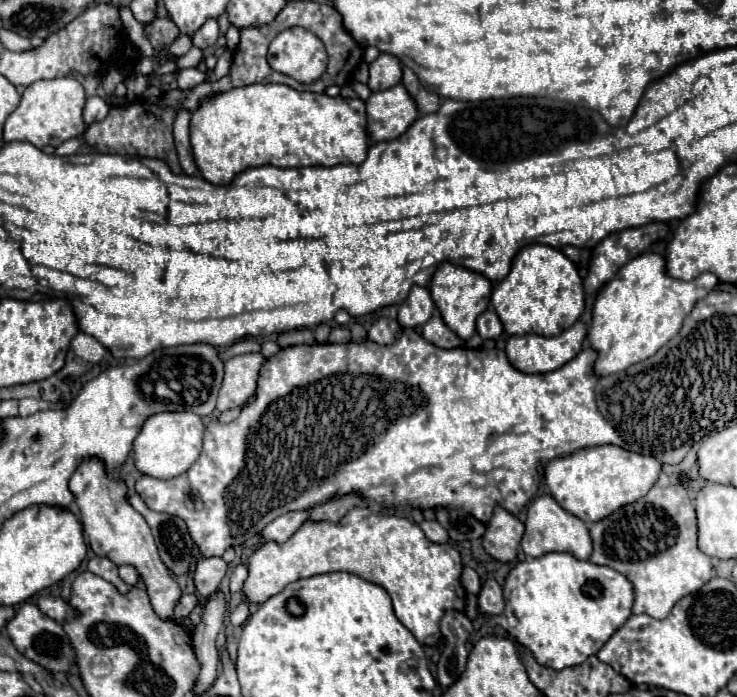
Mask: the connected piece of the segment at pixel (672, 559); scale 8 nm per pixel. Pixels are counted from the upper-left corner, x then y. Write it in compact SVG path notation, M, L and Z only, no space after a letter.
M652 486L650 492L640 500L626 504L620 510L612 512L610 516L590 524L590 536L594 544L590 562L614 568L632 582L634 586L632 614L648 614L658 620L666 618L680 598L696 592L700 586L704 586L704 582L712 578L710 558L696 546L696 514L690 496L682 486L668 486L668 488Z

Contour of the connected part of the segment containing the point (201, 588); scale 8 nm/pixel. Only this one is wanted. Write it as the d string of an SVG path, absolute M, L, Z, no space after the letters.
M220 556L200 558L196 562L196 570L194 570L194 578L192 578L194 586L198 590L198 596L204 598L204 596L212 594L220 586L226 570L228 570L228 566Z

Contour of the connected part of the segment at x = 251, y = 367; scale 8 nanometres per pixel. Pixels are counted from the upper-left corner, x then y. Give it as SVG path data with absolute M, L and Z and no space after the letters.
M242 354L224 364L224 380L216 402L218 412L242 406L254 394L258 370L264 360L262 354Z

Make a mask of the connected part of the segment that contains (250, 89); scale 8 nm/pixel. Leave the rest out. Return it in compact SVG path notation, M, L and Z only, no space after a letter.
M250 84L236 88L208 102L202 102L200 110L192 114L190 122L192 154L202 178L212 184L232 184L232 180L252 166L336 166L336 164L360 164L368 156L368 132L366 132L366 106L360 98L342 98L314 92L298 92L286 84Z

